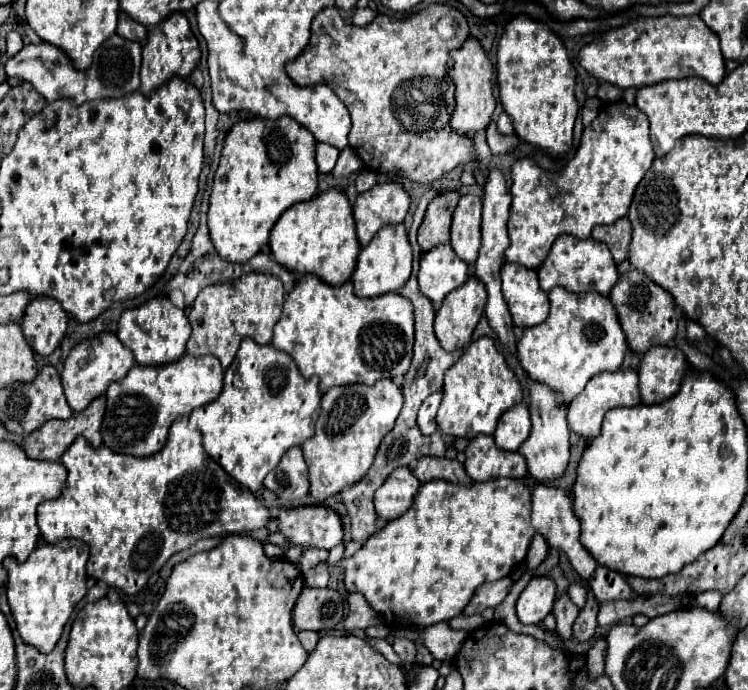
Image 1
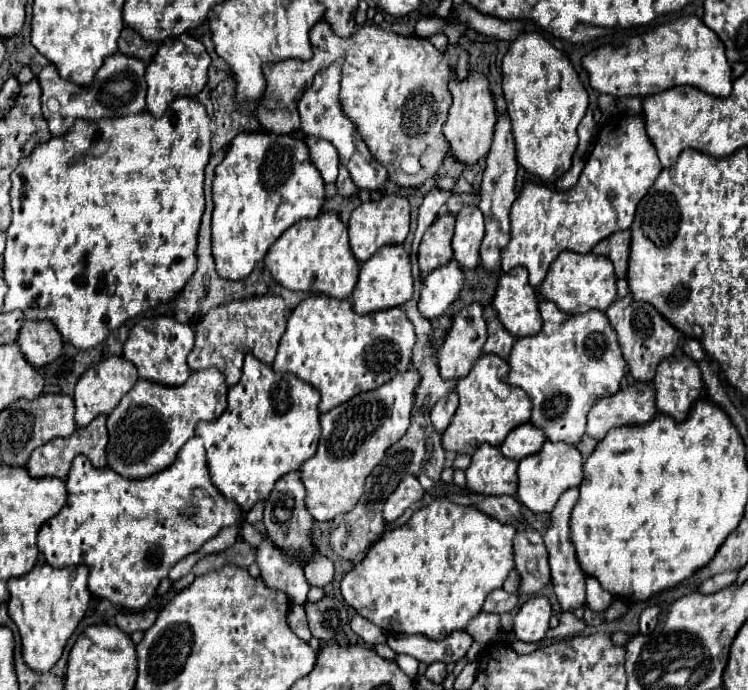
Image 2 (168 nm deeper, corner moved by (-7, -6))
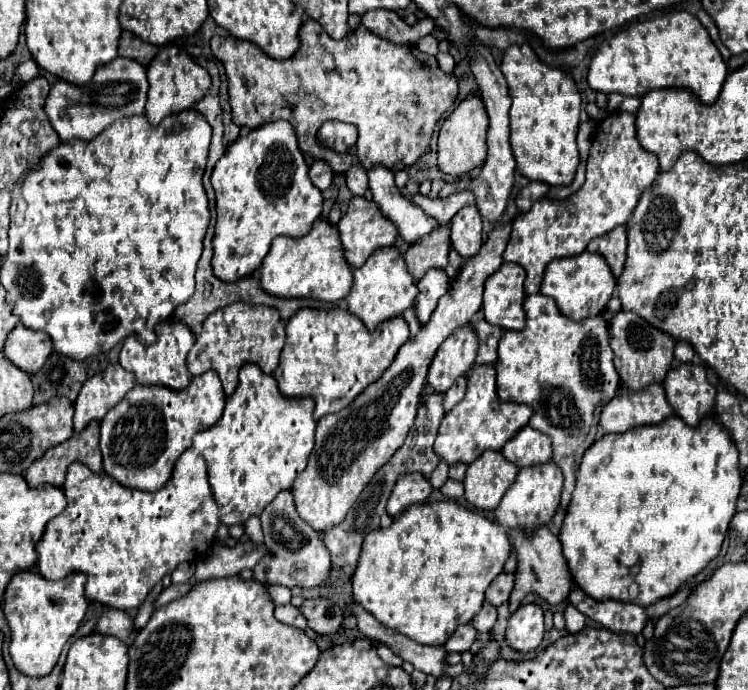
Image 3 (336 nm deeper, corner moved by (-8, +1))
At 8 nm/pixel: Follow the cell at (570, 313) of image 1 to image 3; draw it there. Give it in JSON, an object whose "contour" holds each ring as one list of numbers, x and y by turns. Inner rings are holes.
{"contour":[[528,295,524,301,524,311,528,313,526,327,522,331,506,331,498,345,498,361,496,361,496,387,500,399,512,399,518,403,526,403,532,409,530,427,550,435,554,461,564,473,564,489,560,509,566,509,576,485,576,471,582,461,584,451,594,443,598,417,602,405,606,405,618,391,620,377,614,367,614,353,610,349,608,321,602,315,586,317,582,321,574,321,562,315,552,297,546,295]]}

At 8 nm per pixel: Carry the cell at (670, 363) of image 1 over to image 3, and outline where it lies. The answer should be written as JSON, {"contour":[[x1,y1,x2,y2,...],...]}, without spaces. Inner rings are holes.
{"contour":[[676,363,664,383,666,399,680,419,688,425,698,425,700,419,712,413,716,389,708,385,706,367,700,363]]}

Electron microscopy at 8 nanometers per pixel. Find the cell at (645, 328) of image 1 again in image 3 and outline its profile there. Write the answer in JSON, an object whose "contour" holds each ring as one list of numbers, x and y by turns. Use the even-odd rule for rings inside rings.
{"contour":[[618,311,610,321,610,347,614,351,614,365,624,385,638,391,652,383,662,383,674,361,676,339,656,329,632,311]]}

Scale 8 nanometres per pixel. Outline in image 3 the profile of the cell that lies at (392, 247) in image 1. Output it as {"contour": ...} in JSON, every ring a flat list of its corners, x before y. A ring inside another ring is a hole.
{"contour":[[388,247,376,249,376,253,372,253,372,257,368,257,368,261,360,269,354,269,354,285,346,301,350,313,360,317,364,325,376,327,378,323,390,317,402,315,404,309,408,309,408,305,414,305,416,295,418,295,416,279,408,273,404,255,396,247]]}

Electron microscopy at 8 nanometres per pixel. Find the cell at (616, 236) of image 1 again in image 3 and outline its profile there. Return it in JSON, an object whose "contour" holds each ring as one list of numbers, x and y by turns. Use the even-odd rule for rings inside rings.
{"contour":[[616,227,600,239,598,253,606,259,612,273,620,277,626,261,626,227]]}

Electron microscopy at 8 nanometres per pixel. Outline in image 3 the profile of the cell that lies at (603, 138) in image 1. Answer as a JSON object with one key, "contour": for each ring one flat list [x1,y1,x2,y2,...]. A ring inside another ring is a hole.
{"contour":[[626,111,610,113,598,125,592,139,584,185,566,201,542,197,540,201,534,201,528,211,520,211,512,221,510,241,502,259,524,267,526,295,538,293,544,269,552,259,578,255,586,251,586,245,592,239,606,235,618,225,626,225,640,195,652,185,658,173,658,157,638,143,636,115]]}

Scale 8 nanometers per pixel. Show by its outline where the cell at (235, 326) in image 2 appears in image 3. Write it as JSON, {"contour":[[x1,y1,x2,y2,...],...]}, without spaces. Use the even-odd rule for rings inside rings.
{"contour":[[232,303,224,309,216,309,202,323,202,331,196,337,196,343,188,357,188,371,192,375,202,375,214,369,220,375,226,395,232,395,238,383,238,371,244,363,256,363,264,373,274,373,280,351,284,347,284,321,278,309,268,305,250,305,250,303]]}

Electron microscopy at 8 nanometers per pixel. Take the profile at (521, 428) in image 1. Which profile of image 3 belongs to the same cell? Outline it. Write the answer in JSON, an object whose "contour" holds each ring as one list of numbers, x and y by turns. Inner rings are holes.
{"contour":[[526,425,504,445,502,455,518,467,546,463,552,459,550,437]]}

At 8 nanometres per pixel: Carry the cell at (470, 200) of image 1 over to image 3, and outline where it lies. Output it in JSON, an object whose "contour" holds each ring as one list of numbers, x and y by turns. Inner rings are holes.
{"contour":[[476,205,462,207,454,219,452,219,452,249,458,251,458,255,470,259,478,253,482,245,482,219,476,209]]}

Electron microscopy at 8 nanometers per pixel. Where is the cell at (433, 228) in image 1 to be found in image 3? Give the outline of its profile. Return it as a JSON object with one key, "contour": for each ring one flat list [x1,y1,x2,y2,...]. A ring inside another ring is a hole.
{"contour":[[440,225,432,233,424,235,420,241,410,245,404,255,406,267,414,279,420,279,432,267,446,267,450,253,450,227]]}

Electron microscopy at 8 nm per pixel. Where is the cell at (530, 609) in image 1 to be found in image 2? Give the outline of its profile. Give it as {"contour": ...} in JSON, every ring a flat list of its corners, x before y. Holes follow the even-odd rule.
{"contour":[[531,596,515,616,515,638,521,642,539,642,549,630,551,604,543,596]]}

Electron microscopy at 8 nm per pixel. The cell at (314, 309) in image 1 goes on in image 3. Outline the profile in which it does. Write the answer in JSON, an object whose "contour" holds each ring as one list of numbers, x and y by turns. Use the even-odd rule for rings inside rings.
{"contour":[[298,309,286,323,286,345,282,349,280,365,274,371,274,379,280,387,280,393,286,397,314,397,316,409,314,409,314,419,318,421,320,417,328,413,336,413,350,405,370,383,380,379,380,375,390,367,394,361,398,349,408,341,410,331,402,315,392,317,384,323,380,323,376,329,368,329,356,315,352,315,346,309]]}

